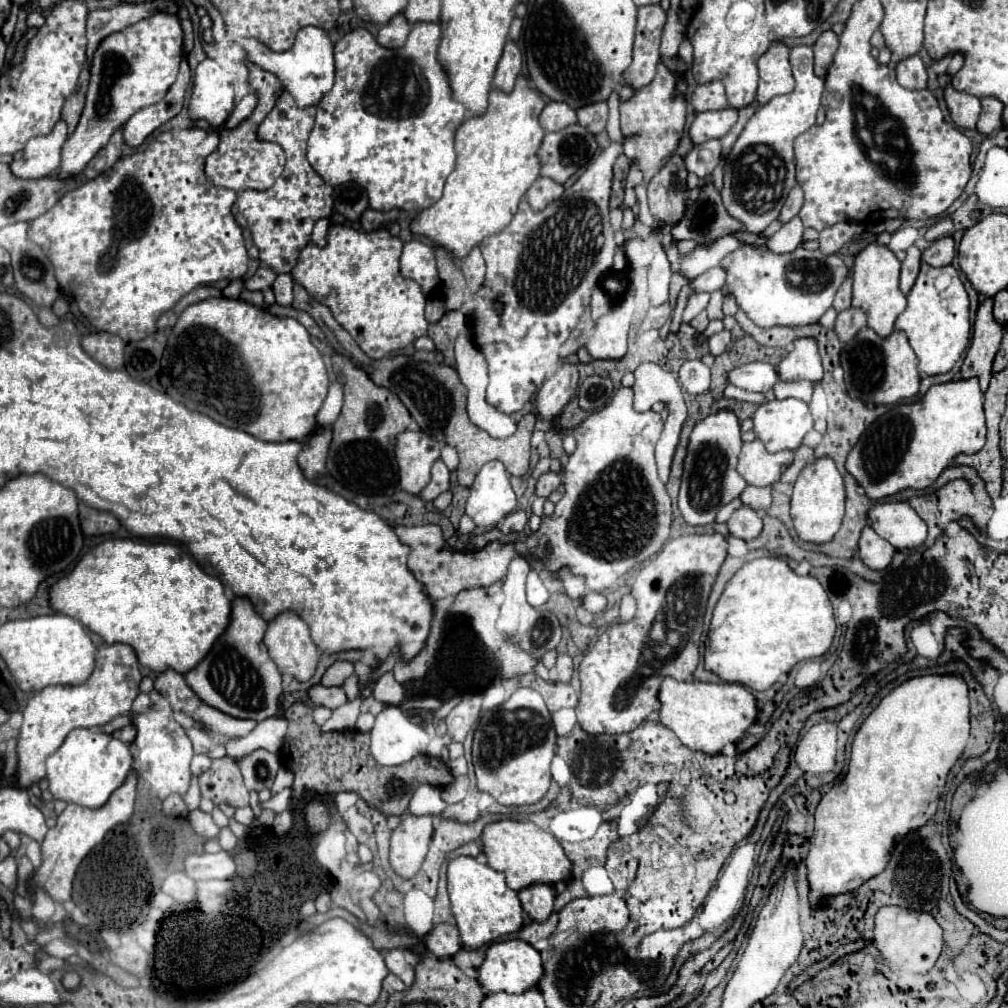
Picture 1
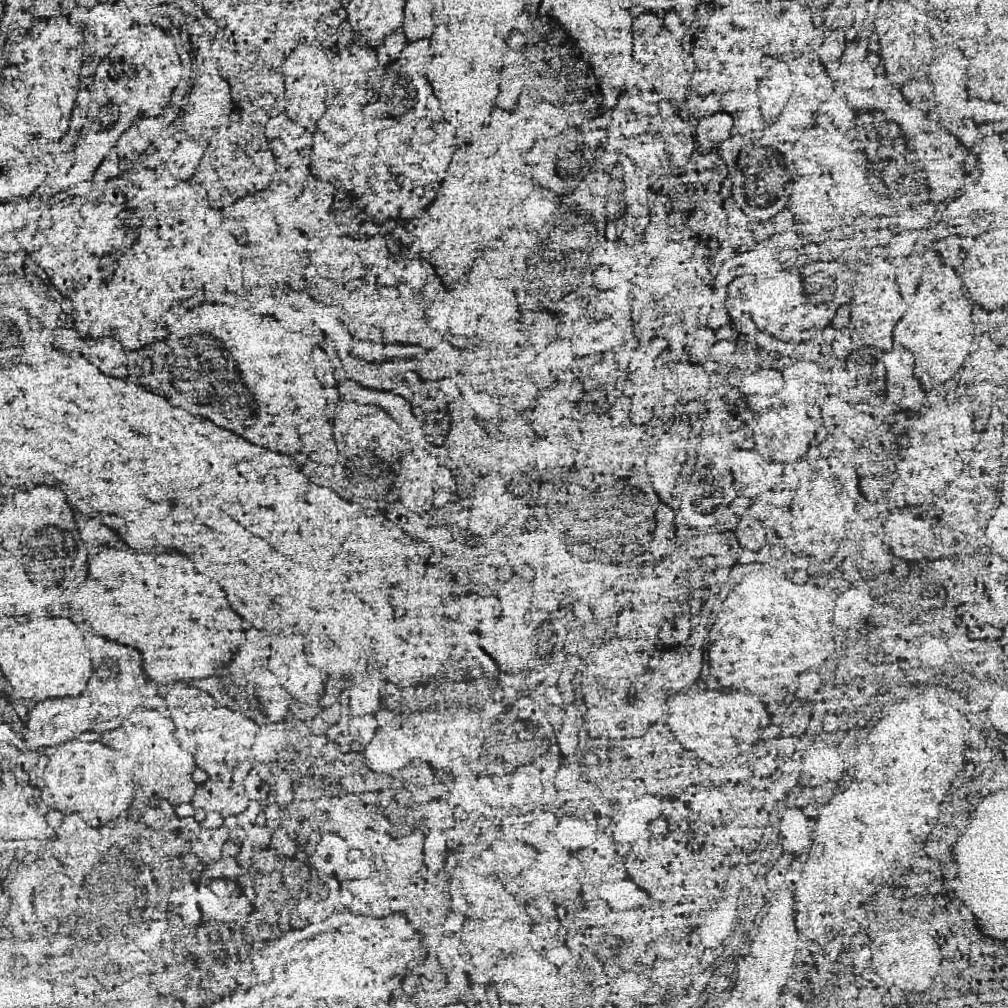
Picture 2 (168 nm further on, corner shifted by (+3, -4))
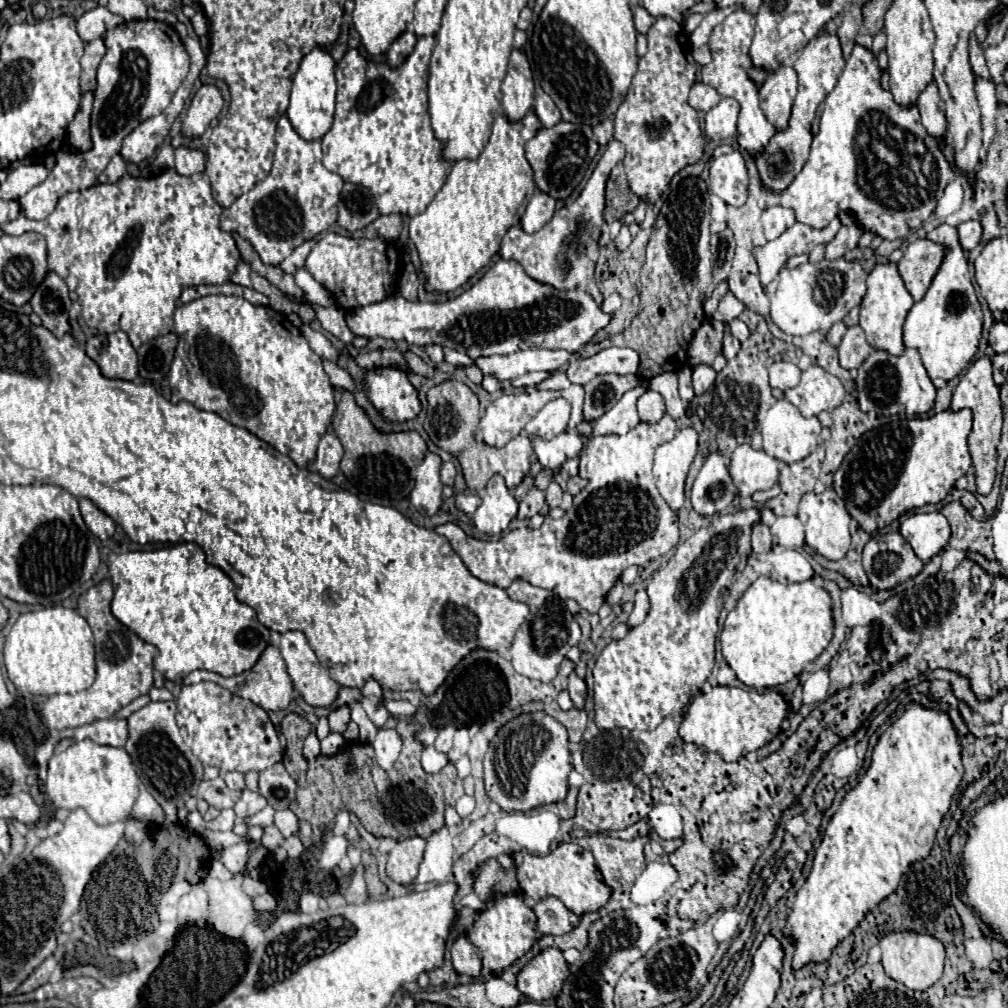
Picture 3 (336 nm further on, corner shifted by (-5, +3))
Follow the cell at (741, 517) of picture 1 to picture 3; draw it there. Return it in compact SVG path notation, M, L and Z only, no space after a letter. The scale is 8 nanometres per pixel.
M756 522L752 528L752 548L756 552L768 552L772 546L772 536L770 536L770 528L762 522Z

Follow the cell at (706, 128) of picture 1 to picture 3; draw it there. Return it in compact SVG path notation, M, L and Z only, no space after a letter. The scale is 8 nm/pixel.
M722 98L720 104L706 114L706 126L704 126L706 136L712 142L720 142L720 140L728 140L728 138L736 136L738 110L740 110L740 106L736 104L736 100Z

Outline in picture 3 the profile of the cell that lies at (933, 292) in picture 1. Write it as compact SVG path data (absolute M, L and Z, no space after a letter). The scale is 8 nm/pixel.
M938 226L928 232L928 240L944 246L944 260L926 292L926 296L912 306L904 322L904 344L916 348L922 356L924 368L932 380L952 380L968 368L978 352L982 337L982 309L978 304L964 250L958 242L958 232L952 226Z

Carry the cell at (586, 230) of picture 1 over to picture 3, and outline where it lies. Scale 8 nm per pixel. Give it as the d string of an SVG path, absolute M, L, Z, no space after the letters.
M610 140L596 170L592 172L588 184L580 192L580 196L560 208L554 218L542 226L534 234L526 234L520 224L512 226L500 244L498 256L504 260L516 260L522 264L524 272L534 278L540 284L548 284L556 290L568 292L574 288L584 288L588 282L588 276L594 272L594 264L598 260L598 240L600 240L600 226L604 220L604 206L606 206L606 180L610 176L610 170L624 158L624 146L618 140Z

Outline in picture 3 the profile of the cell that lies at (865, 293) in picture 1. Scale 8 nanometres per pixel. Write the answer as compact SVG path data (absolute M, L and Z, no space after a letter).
M892 262L876 264L874 270L868 274L866 284L868 284L868 292L860 304L860 326L866 332L866 340L872 348L882 348L882 350L888 350L888 352L900 356L900 352L904 352L902 324L904 324L904 318L906 318L908 310L912 308L914 300L898 274L898 266Z

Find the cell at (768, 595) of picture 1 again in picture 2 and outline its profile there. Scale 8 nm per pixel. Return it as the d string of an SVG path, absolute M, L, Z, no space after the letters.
M750 571L730 589L730 595L722 601L720 611L710 625L708 637L708 663L714 679L722 687L766 693L784 685L790 677L798 675L806 667L818 667L832 651L834 637L828 625L832 609L828 605L828 593L810 583L794 583L778 577L774 571Z

